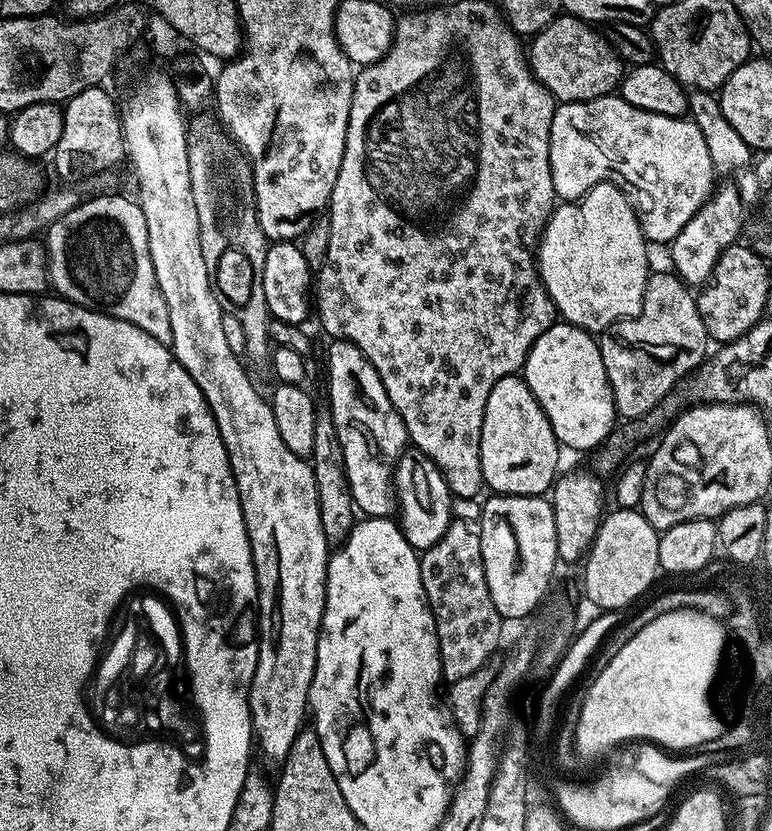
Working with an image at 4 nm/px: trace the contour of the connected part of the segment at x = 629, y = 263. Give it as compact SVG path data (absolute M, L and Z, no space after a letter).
M595 184L585 196L571 202L560 202L553 207L552 217L540 233L535 249L536 271L548 291L559 319L582 330L599 334L620 320L631 320L642 310L646 286L650 275L648 268L649 241L640 229L640 218L632 201L616 184Z

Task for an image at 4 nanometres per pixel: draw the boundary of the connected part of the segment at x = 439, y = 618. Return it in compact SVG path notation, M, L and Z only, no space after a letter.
M453 519L446 534L434 542L434 546L423 549L420 556L420 573L422 586L428 599L430 610L436 619L436 633L440 647L440 675L448 684L458 682L458 678L470 678L474 670L485 667L500 644L500 624L502 618L490 598L486 586L486 570L482 562L482 538L479 527L470 520Z

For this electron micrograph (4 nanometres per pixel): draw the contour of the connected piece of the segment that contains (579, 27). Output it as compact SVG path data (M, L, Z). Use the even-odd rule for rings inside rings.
M561 14L531 37L532 45L527 45L526 59L532 75L557 102L573 104L593 100L611 96L619 89L625 65L603 35L592 31L596 30L591 23Z

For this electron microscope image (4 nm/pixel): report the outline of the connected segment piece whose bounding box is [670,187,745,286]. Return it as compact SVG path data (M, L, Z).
M717 187L712 193L711 200L704 203L698 214L694 214L690 222L686 222L684 229L671 242L670 251L672 251L673 264L671 267L676 275L689 286L707 284L721 254L731 244L741 239L740 231L744 228L743 202L745 201L741 193L735 187L732 188Z

